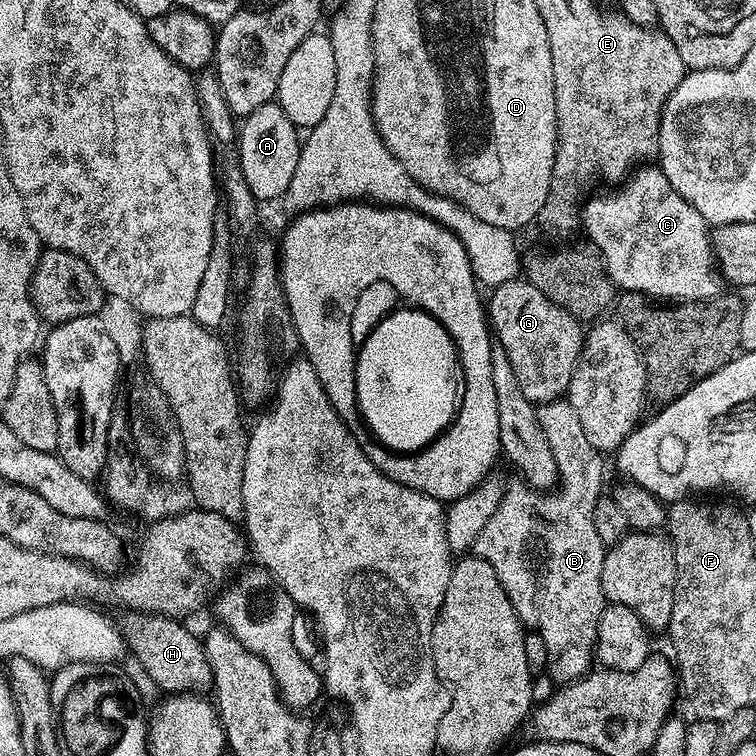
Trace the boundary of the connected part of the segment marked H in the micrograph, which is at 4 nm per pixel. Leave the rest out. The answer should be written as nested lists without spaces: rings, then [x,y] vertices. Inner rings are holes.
[[[139,610],[125,611],[122,631],[131,655],[150,674],[157,689],[174,694],[188,690],[191,684],[205,683],[209,675],[208,659],[201,637],[195,636],[179,619]]]

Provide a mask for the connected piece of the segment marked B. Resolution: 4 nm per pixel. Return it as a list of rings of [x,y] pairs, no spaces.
[[[553,398],[543,401],[537,407],[536,418],[538,426],[541,427],[542,434],[546,434],[546,442],[549,443],[550,450],[556,459],[556,471],[558,473],[558,487],[555,490],[537,490],[528,487],[523,482],[517,482],[503,489],[503,496],[498,502],[498,506],[488,515],[486,526],[482,526],[482,530],[476,535],[476,543],[474,545],[475,555],[481,556],[486,562],[490,562],[490,566],[494,568],[494,574],[498,576],[498,582],[502,586],[502,590],[506,590],[506,598],[510,598],[510,602],[514,606],[514,610],[518,614],[521,624],[525,629],[534,631],[540,635],[540,640],[544,643],[544,652],[548,655],[548,672],[554,679],[560,680],[556,682],[571,682],[587,673],[590,665],[594,660],[594,645],[597,643],[596,626],[600,622],[600,613],[606,607],[606,597],[604,595],[604,587],[600,579],[602,578],[602,566],[604,565],[604,553],[606,545],[602,542],[602,538],[598,538],[598,530],[596,523],[592,517],[593,505],[588,504],[588,495],[592,492],[592,487],[603,478],[604,464],[601,453],[596,451],[594,446],[590,446],[590,442],[586,442],[586,434],[582,430],[582,422],[578,422],[578,414],[574,410],[574,406],[570,406],[567,398]]]

